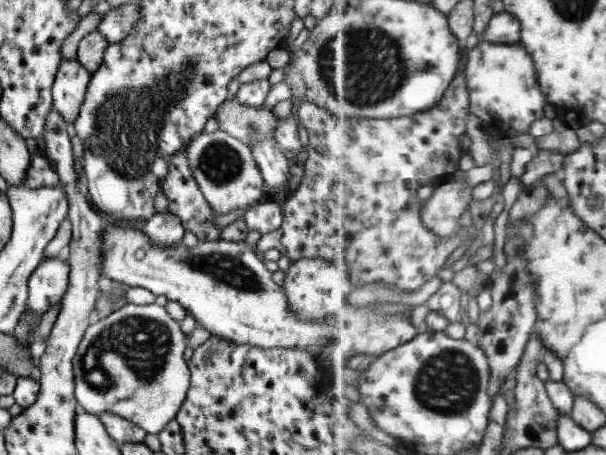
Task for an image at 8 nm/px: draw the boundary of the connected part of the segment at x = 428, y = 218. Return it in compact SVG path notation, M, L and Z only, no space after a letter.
M463 171L443 186L433 190L432 195L424 201L421 218L423 224L444 239L452 237L460 225L460 217L466 213L468 203L474 199L474 187L465 183Z

